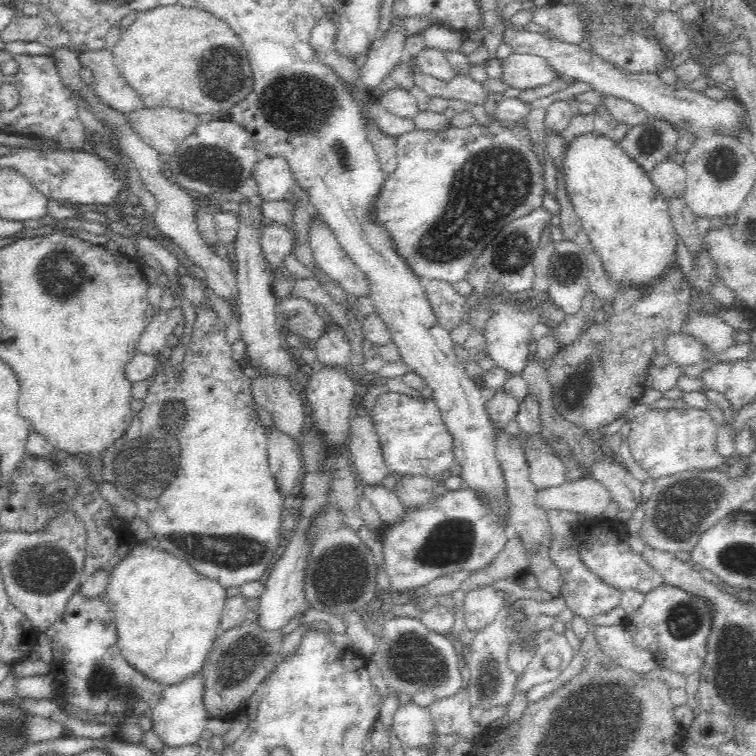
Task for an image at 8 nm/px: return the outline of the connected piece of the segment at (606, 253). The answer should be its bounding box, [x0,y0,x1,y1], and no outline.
[558,131,678,283]

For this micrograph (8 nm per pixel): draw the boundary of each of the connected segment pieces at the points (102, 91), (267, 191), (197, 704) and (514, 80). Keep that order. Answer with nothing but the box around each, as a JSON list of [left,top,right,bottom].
[[80,49,142,114],[254,155,297,201],[151,675,209,748],[501,49,557,88]]

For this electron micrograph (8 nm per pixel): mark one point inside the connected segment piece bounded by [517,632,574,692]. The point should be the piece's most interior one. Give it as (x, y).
(550, 658)

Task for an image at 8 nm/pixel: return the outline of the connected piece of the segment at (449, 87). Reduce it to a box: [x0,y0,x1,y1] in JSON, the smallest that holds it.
[415,69,501,102]

